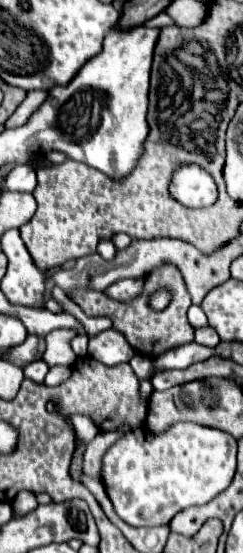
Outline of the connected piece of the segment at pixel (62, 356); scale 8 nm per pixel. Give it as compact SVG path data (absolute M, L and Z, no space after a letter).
M58 329L54 333L48 333L46 339L46 351L42 355L42 359L54 367L54 365L74 365L76 355L72 349L68 349L70 337L74 337L76 333L70 333L70 329Z

